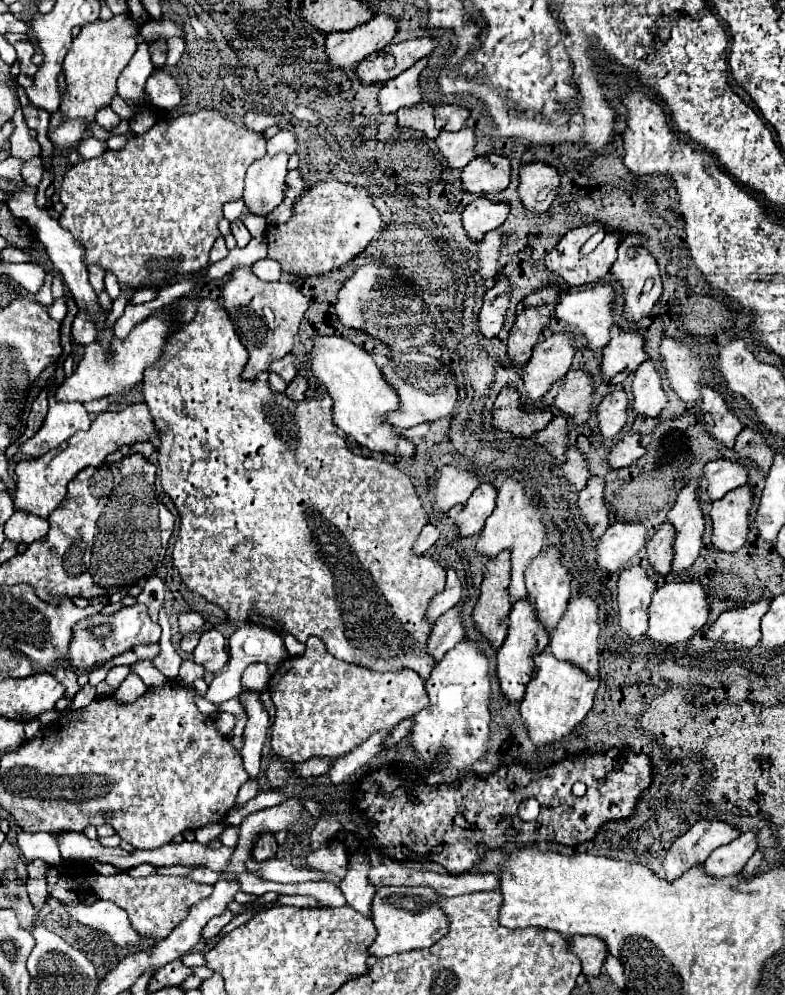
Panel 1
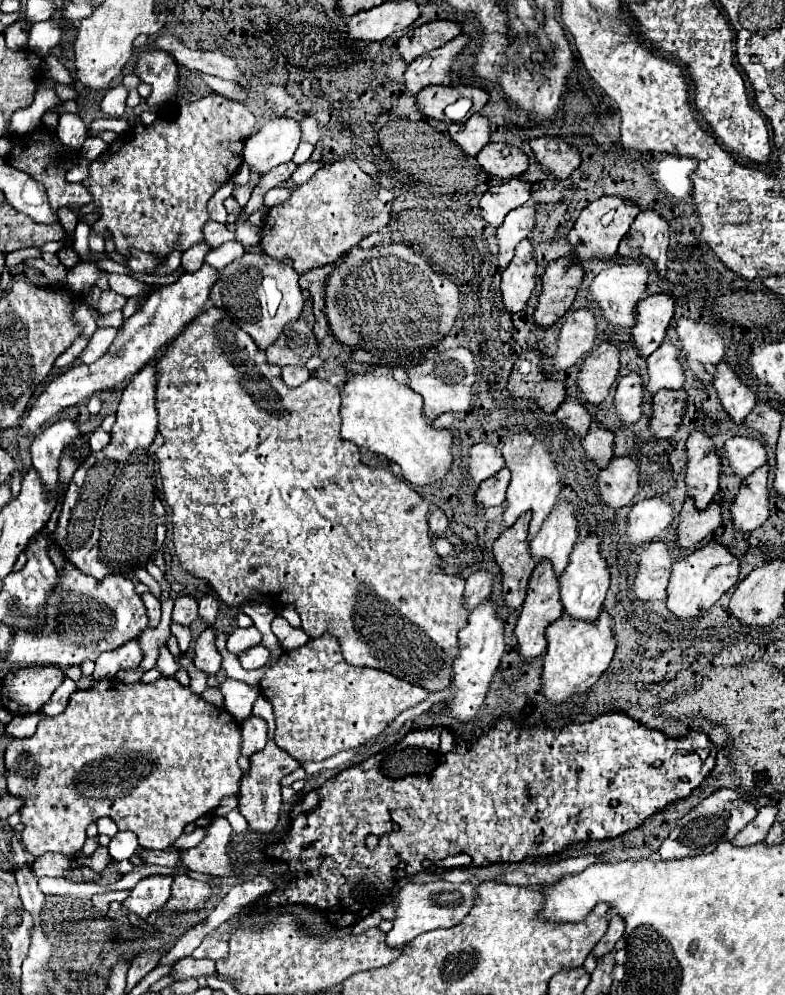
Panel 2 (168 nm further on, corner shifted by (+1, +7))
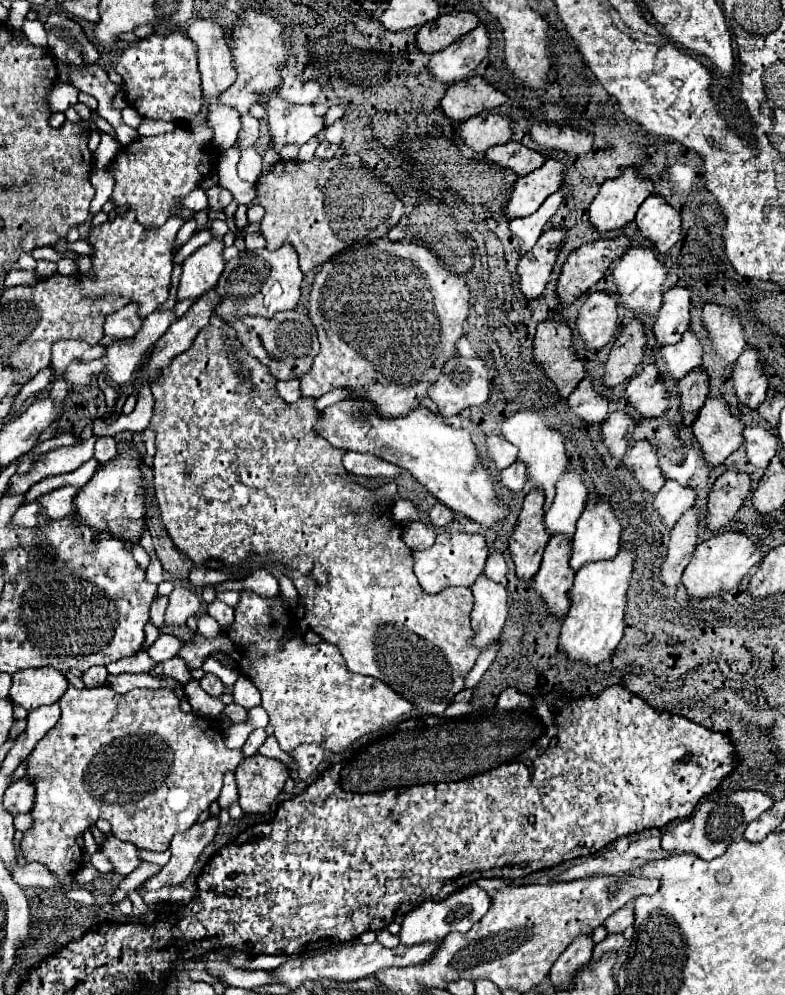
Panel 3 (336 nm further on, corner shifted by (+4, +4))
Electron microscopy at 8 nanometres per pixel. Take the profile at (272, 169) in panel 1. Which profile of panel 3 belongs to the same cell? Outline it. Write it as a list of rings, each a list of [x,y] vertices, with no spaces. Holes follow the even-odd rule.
[[[268,98],[270,142],[276,152],[286,144],[302,146],[324,128],[324,116],[316,114],[314,104],[290,104],[282,98]]]

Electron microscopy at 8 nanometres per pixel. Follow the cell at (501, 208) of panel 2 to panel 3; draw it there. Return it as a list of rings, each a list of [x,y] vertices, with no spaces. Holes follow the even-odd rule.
[[[550,158],[540,168],[536,168],[536,172],[522,176],[516,182],[512,198],[506,204],[508,218],[532,214],[552,192],[556,192],[562,186],[564,170],[564,162]]]

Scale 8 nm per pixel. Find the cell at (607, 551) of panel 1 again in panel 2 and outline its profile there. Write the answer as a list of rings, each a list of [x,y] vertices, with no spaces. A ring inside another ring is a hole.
[[[651,497],[635,503],[629,509],[627,517],[627,533],[625,545],[639,547],[651,539],[655,539],[673,519],[673,509],[667,499]]]

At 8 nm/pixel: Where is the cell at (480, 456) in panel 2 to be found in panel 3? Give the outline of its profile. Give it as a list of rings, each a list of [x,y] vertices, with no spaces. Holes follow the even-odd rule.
[[[492,434],[488,436],[488,442],[486,442],[488,450],[486,450],[486,458],[496,464],[498,470],[504,470],[508,468],[516,456],[518,456],[518,448],[514,444],[510,444],[502,434]]]

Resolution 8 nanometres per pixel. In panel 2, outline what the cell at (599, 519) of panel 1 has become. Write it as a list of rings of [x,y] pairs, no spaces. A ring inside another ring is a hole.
[[[615,457],[597,477],[599,497],[607,507],[631,505],[639,491],[639,469],[631,457]]]

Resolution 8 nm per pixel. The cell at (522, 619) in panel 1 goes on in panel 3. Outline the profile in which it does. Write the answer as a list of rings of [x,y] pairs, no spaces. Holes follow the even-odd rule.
[[[554,534],[548,540],[540,570],[534,576],[536,592],[546,600],[546,610],[562,618],[570,606],[570,588],[576,570],[570,566],[572,542],[566,534]]]

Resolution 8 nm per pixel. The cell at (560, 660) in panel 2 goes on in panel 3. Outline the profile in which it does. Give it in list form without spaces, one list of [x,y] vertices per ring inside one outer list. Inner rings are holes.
[[[628,542],[612,560],[588,562],[576,572],[576,580],[570,590],[570,612],[560,632],[560,650],[564,650],[570,660],[594,666],[612,656],[624,634],[626,594],[636,556],[634,544]]]

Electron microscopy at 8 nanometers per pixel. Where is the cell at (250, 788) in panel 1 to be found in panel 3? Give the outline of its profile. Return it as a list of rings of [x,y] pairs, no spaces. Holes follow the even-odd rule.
[[[254,730],[254,732],[248,736],[248,740],[246,740],[244,748],[242,748],[244,756],[252,756],[252,754],[256,754],[256,750],[264,744],[266,738],[268,738],[268,734],[266,734],[264,730]]]

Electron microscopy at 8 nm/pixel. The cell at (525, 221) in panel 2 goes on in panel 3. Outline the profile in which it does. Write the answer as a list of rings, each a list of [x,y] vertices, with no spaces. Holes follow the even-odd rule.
[[[554,192],[546,198],[546,202],[534,214],[524,216],[524,218],[514,218],[510,222],[510,230],[520,240],[522,252],[526,252],[528,248],[532,248],[536,244],[536,240],[540,238],[540,234],[544,230],[544,224],[556,214],[562,200],[564,200],[562,192]]]

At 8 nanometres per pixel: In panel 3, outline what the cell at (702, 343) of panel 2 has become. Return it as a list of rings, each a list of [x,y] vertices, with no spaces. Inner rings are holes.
[[[706,304],[702,310],[702,324],[708,328],[716,352],[726,362],[736,362],[744,352],[746,332],[734,310],[718,304]]]

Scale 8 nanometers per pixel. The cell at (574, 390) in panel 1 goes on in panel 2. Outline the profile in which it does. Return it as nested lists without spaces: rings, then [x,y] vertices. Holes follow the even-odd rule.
[[[603,343],[599,347],[595,347],[583,361],[581,365],[583,369],[577,373],[577,389],[581,391],[581,399],[587,401],[587,403],[593,403],[593,405],[599,405],[607,395],[609,395],[609,389],[617,377],[617,371],[619,371],[619,351],[615,345],[611,343]]]

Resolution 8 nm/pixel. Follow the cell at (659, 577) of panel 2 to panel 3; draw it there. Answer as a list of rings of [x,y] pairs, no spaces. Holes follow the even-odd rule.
[[[690,508],[672,528],[668,556],[660,572],[662,584],[666,586],[680,584],[682,572],[688,566],[698,544],[698,522],[700,522],[700,512],[696,508]]]

